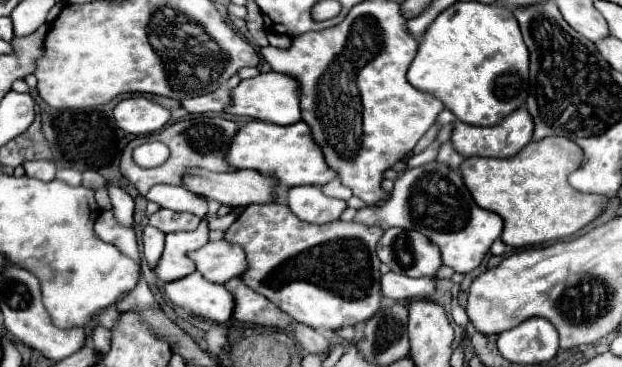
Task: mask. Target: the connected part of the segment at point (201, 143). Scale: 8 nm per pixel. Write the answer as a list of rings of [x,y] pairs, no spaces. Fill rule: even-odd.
[[[201,115],[201,117],[195,117],[195,119],[183,119],[183,121],[177,121],[173,125],[167,125],[165,129],[161,129],[161,133],[153,133],[149,137],[137,137],[133,141],[129,141],[129,145],[125,147],[123,155],[121,155],[121,173],[137,187],[137,191],[141,195],[147,195],[147,191],[157,185],[157,183],[169,183],[169,185],[183,185],[181,179],[183,175],[187,173],[187,169],[191,167],[203,167],[203,169],[209,169],[209,171],[233,171],[233,167],[229,167],[225,155],[227,155],[227,149],[235,137],[235,133],[239,131],[239,123],[235,121],[229,121],[229,119],[223,119],[223,117],[209,117],[209,115]],[[147,141],[163,141],[169,149],[171,149],[171,157],[157,169],[141,169],[139,165],[135,165],[133,157],[131,157],[131,151],[141,145],[141,143],[147,143]]]

